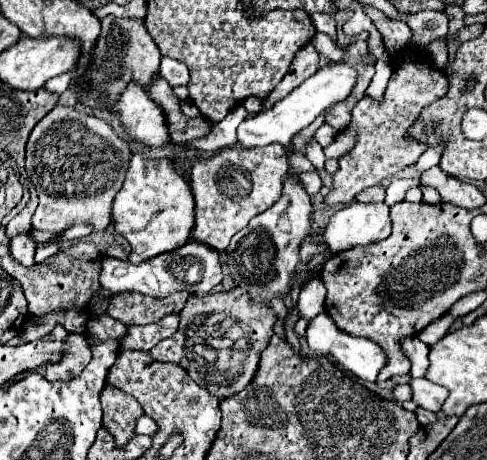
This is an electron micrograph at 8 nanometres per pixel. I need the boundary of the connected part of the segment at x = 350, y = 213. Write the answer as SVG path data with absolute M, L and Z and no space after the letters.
M350 202L334 212L324 230L324 240L332 254L340 254L360 244L374 244L388 238L392 232L390 208L380 204Z

